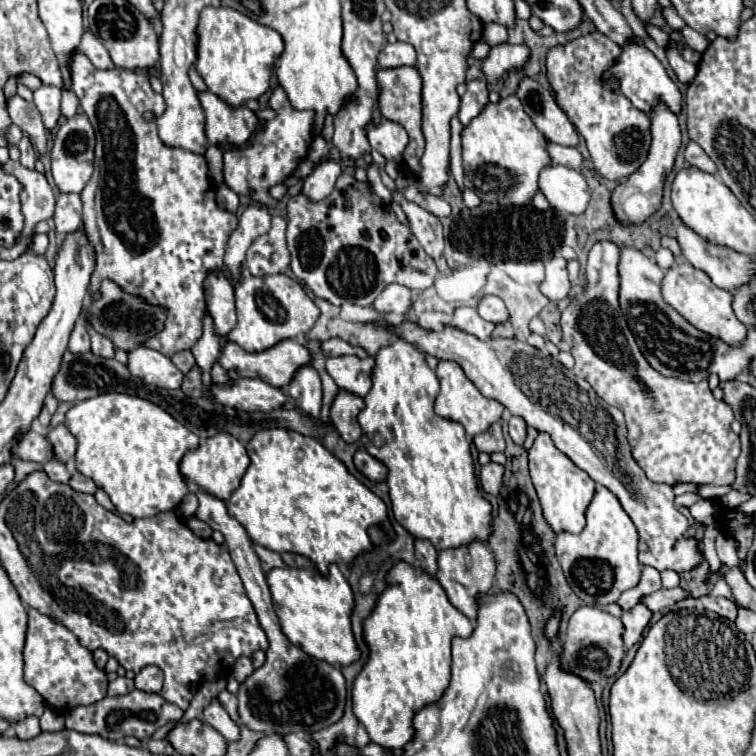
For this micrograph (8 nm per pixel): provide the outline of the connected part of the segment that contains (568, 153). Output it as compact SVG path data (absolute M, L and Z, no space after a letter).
M547 141L547 151L553 159L553 163L571 167L571 169L579 169L581 167L581 153L575 147L565 147L565 145L557 145Z

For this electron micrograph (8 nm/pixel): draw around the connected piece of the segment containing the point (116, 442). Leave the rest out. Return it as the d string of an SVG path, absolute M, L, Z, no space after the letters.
M101 393L93 399L75 403L67 411L65 423L69 431L77 437L77 471L93 479L95 485L111 497L115 509L121 515L131 515L135 519L153 517L161 511L175 509L181 503L181 499L189 493L187 481L185 477L181 477L179 465L181 457L185 457L189 449L197 449L199 437L185 429L185 425L181 425L173 415L165 413L165 409L161 409L159 405L127 393Z

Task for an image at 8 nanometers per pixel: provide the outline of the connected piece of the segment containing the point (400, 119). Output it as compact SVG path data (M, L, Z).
M401 67L401 69L377 69L377 83L381 87L381 97L379 97L379 107L385 119L399 123L401 127L405 127L405 131L409 133L409 145L405 149L403 155L403 169L411 175L415 175L419 171L419 159L423 155L423 131L421 129L421 93L422 79L417 73L415 67Z

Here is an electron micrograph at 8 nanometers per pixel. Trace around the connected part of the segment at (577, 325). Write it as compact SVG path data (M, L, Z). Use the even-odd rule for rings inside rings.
M599 239L589 251L587 261L587 287L561 315L563 341L571 345L571 355L575 357L573 373L585 379L595 393L609 405L621 409L627 421L627 441L631 453L645 475L655 483L693 483L693 485L731 485L735 479L735 461L739 457L739 435L731 431L733 411L725 401L717 401L709 389L707 381L691 383L677 381L677 377L665 377L657 373L639 351L635 337L627 329L627 321L619 311L617 291L619 291L619 247L609 239Z

